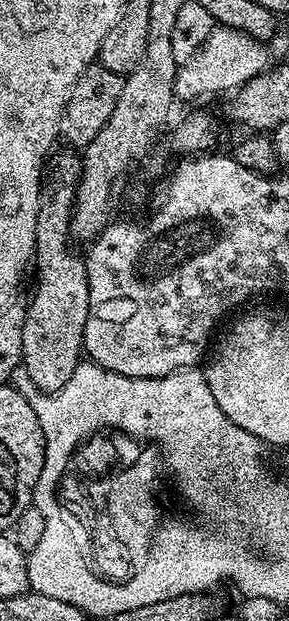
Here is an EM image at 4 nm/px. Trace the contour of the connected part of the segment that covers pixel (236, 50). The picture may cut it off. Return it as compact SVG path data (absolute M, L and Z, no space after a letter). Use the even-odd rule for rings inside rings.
M215 27L212 35L196 51L196 55L188 63L178 66L175 98L194 101L197 97L210 97L213 93L237 91L254 77L265 73L271 64L267 46L257 41L252 35L235 29ZM270 61L270 62L269 62ZM230 89L230 90L229 90Z

